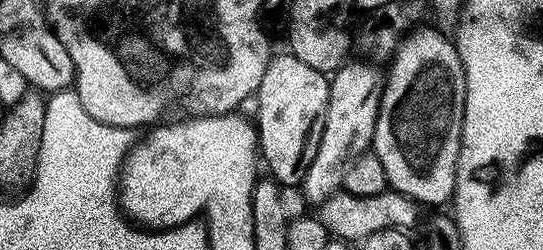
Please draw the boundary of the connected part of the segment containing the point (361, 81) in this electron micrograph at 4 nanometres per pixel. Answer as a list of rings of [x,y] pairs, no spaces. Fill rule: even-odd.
[[[349,59],[331,73],[328,81],[328,105],[326,122],[322,126],[322,142],[318,142],[318,154],[314,154],[314,162],[310,162],[310,170],[306,170],[302,185],[305,198],[313,206],[325,204],[335,192],[341,191],[346,166],[350,166],[358,154],[372,147],[385,73],[381,69],[379,72],[375,63],[364,60]]]

